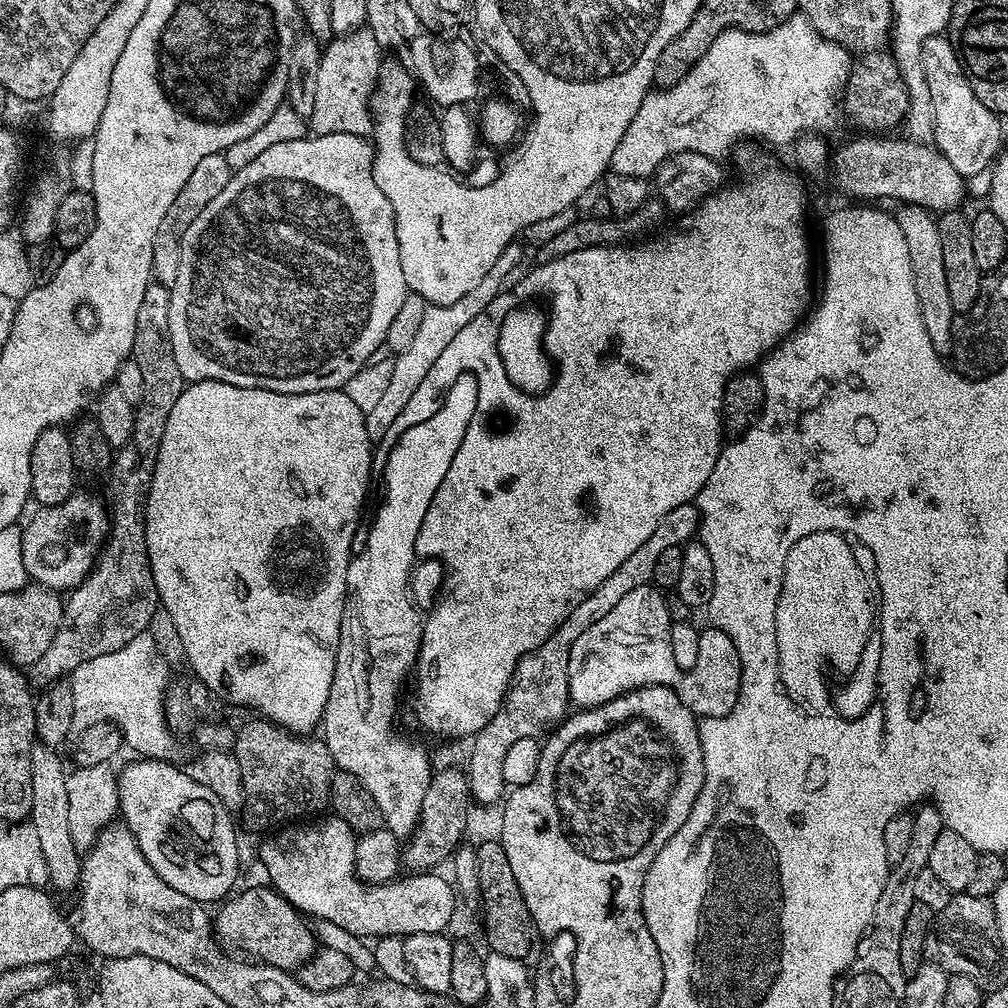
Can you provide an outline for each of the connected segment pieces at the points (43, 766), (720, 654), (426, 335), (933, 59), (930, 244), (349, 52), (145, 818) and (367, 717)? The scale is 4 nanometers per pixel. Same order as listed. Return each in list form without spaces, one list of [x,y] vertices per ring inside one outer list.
[[[39,742],[33,744],[30,754],[30,802],[32,814],[30,822],[38,842],[42,845],[42,858],[46,858],[48,884],[60,892],[68,892],[80,883],[81,849],[76,847],[70,834],[70,801],[66,795],[68,772],[60,761],[61,753]]]
[[[652,584],[638,586],[638,590],[630,590],[625,594],[606,618],[598,618],[590,630],[586,630],[578,642],[570,650],[568,663],[568,698],[577,709],[597,708],[614,698],[632,692],[636,688],[649,688],[657,684],[663,688],[671,688],[678,698],[697,718],[705,716],[725,716],[734,710],[740,693],[742,666],[738,658],[738,650],[734,650],[734,642],[722,630],[708,626],[700,633],[698,646],[698,662],[687,670],[674,662],[674,650],[670,650],[670,629],[673,617],[668,617],[668,604],[664,601],[665,593]]]
[[[513,242],[504,246],[502,254],[494,262],[494,266],[489,268],[486,278],[482,278],[482,282],[478,282],[478,286],[474,286],[474,290],[466,292],[462,298],[457,300],[433,303],[426,310],[414,343],[406,346],[406,350],[395,353],[392,360],[390,383],[387,384],[386,391],[382,393],[381,400],[374,405],[374,410],[370,410],[364,417],[366,434],[371,440],[380,442],[380,439],[388,436],[390,426],[396,421],[398,414],[402,414],[402,410],[406,410],[406,402],[410,402],[414,390],[418,390],[422,378],[426,378],[426,374],[430,374],[430,366],[434,366],[434,361],[441,356],[442,350],[446,350],[446,346],[450,346],[454,334],[458,334],[458,330],[462,330],[462,326],[474,322],[474,318],[478,318],[478,314],[482,314],[482,310],[487,304],[500,295],[505,287],[504,279],[519,266],[520,259],[524,256],[524,252],[518,244]]]
[[[947,35],[928,36],[926,42],[922,42],[920,65],[926,78],[926,87],[930,89],[932,107],[930,132],[931,135],[936,135],[935,148],[962,177],[969,178],[989,171],[1002,152],[1001,117],[986,106],[982,106],[982,102],[978,102],[978,94],[974,94],[970,86],[963,59]]]
[[[907,204],[897,207],[894,215],[902,230],[902,238],[906,238],[906,251],[910,253],[910,270],[912,271],[912,292],[918,294],[918,310],[922,310],[922,322],[926,325],[926,334],[930,334],[930,342],[934,350],[941,354],[952,351],[952,320],[956,315],[954,306],[950,306],[950,293],[946,287],[946,265],[942,263],[942,242],[938,238],[937,217],[927,208]]]
[[[359,28],[330,40],[323,49],[316,83],[314,110],[308,118],[311,131],[326,134],[354,134],[367,137],[372,132],[371,98],[378,83],[382,49],[371,29]]]
[[[164,759],[133,760],[133,764],[126,765],[124,769],[121,767],[118,772],[119,815],[138,842],[146,862],[150,862],[150,866],[154,866],[154,874],[158,874],[166,886],[174,886],[178,894],[186,894],[186,898],[205,906],[223,901],[233,891],[231,888],[236,882],[238,884],[242,872],[240,848],[232,841],[233,815],[221,807],[218,795],[208,789],[204,781],[195,775],[187,776],[182,769],[176,768],[180,766],[175,763]]]
[[[376,532],[364,544],[364,549],[357,551],[353,555],[352,561],[348,563],[348,596],[344,599],[344,617],[342,618],[342,630],[340,631],[340,649],[338,650],[338,658],[336,659],[336,669],[334,670],[334,682],[330,682],[330,698],[326,698],[326,710],[324,711],[324,719],[322,721],[322,739],[325,746],[330,750],[330,754],[334,758],[337,769],[341,772],[349,772],[354,774],[354,778],[358,778],[362,782],[362,786],[366,786],[366,790],[370,790],[370,795],[374,797],[374,802],[378,802],[378,810],[382,810],[382,818],[384,819],[384,827],[388,828],[401,838],[411,837],[415,832],[417,824],[420,822],[422,814],[422,798],[426,798],[426,790],[432,781],[434,771],[433,763],[430,759],[429,749],[426,750],[420,744],[405,744],[396,739],[392,733],[392,715],[396,712],[396,699],[400,696],[400,687],[404,684],[404,679],[413,675],[416,659],[420,653],[420,635],[424,632],[424,620],[422,612],[414,603],[410,595],[410,573],[414,567],[414,544],[404,532],[400,532],[395,536],[392,532]]]

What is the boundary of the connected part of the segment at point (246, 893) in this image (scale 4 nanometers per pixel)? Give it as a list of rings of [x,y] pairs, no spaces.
[[[271,886],[245,887],[242,892],[241,896],[233,895],[225,899],[219,905],[220,913],[217,916],[215,913],[214,932],[221,945],[229,949],[237,948],[240,951],[237,953],[253,961],[285,970],[299,969],[301,964],[305,964],[317,952],[315,934],[306,925],[296,924],[296,907],[285,896],[281,896]]]

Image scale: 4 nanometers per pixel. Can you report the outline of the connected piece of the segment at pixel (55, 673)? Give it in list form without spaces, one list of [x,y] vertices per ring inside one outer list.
[[[159,282],[149,284],[146,294],[142,294],[138,318],[134,322],[131,359],[142,370],[146,390],[142,393],[142,402],[134,408],[134,434],[130,434],[130,442],[113,455],[107,477],[107,499],[110,501],[108,539],[100,549],[92,573],[67,593],[64,622],[58,634],[54,634],[54,642],[50,642],[46,654],[42,654],[34,666],[35,671],[44,672],[45,678],[51,682],[71,677],[82,662],[121,650],[132,638],[149,631],[148,623],[158,613],[160,595],[150,570],[144,504],[148,501],[150,482],[154,478],[154,466],[158,462],[158,450],[162,446],[162,434],[166,434],[170,410],[174,410],[178,394],[182,394],[186,387],[170,338],[170,292]]]

